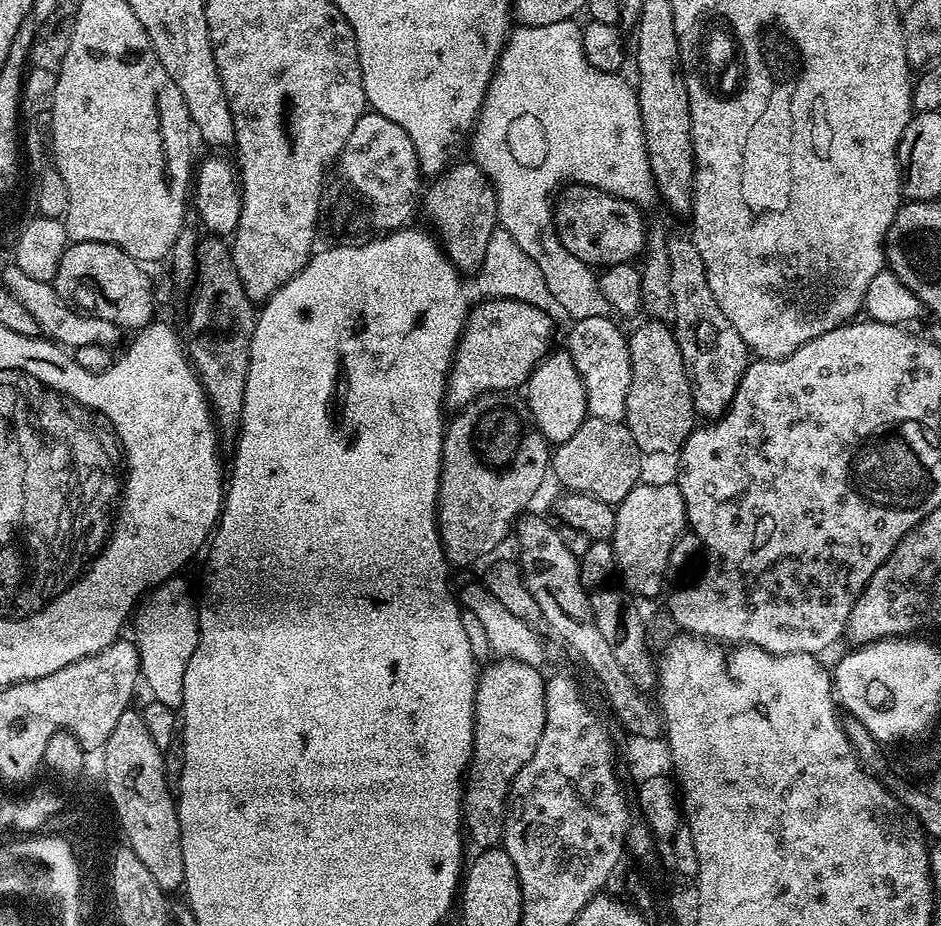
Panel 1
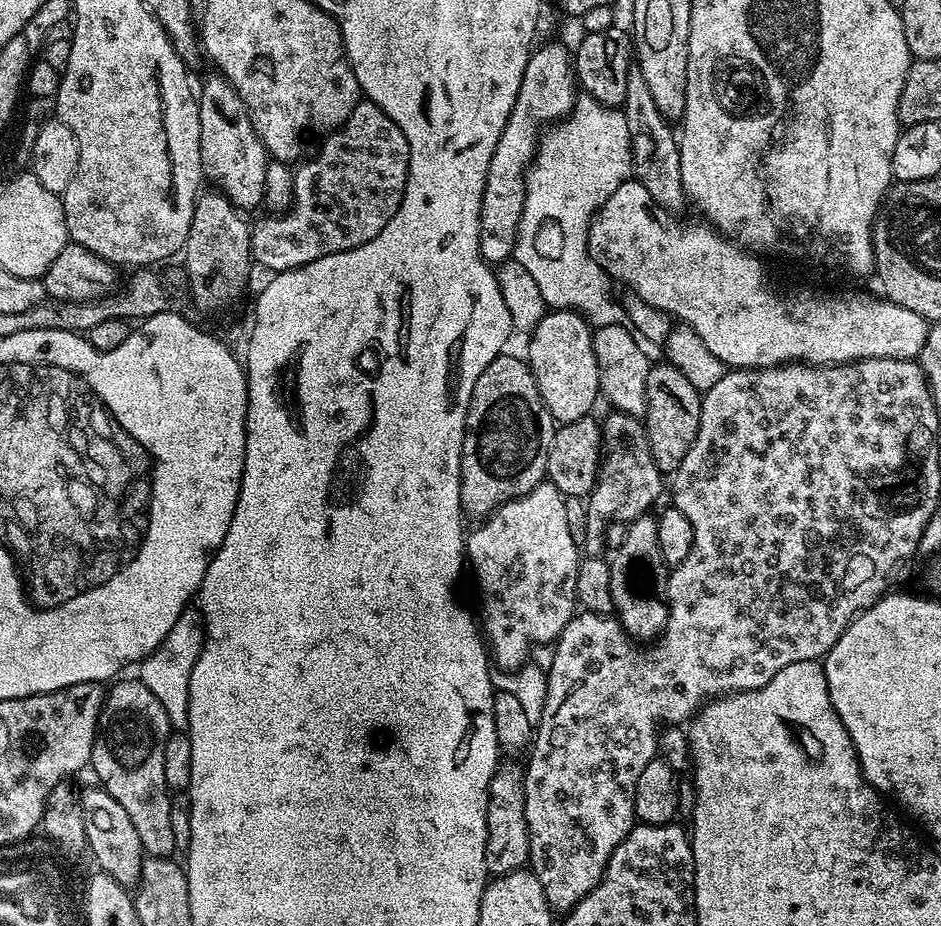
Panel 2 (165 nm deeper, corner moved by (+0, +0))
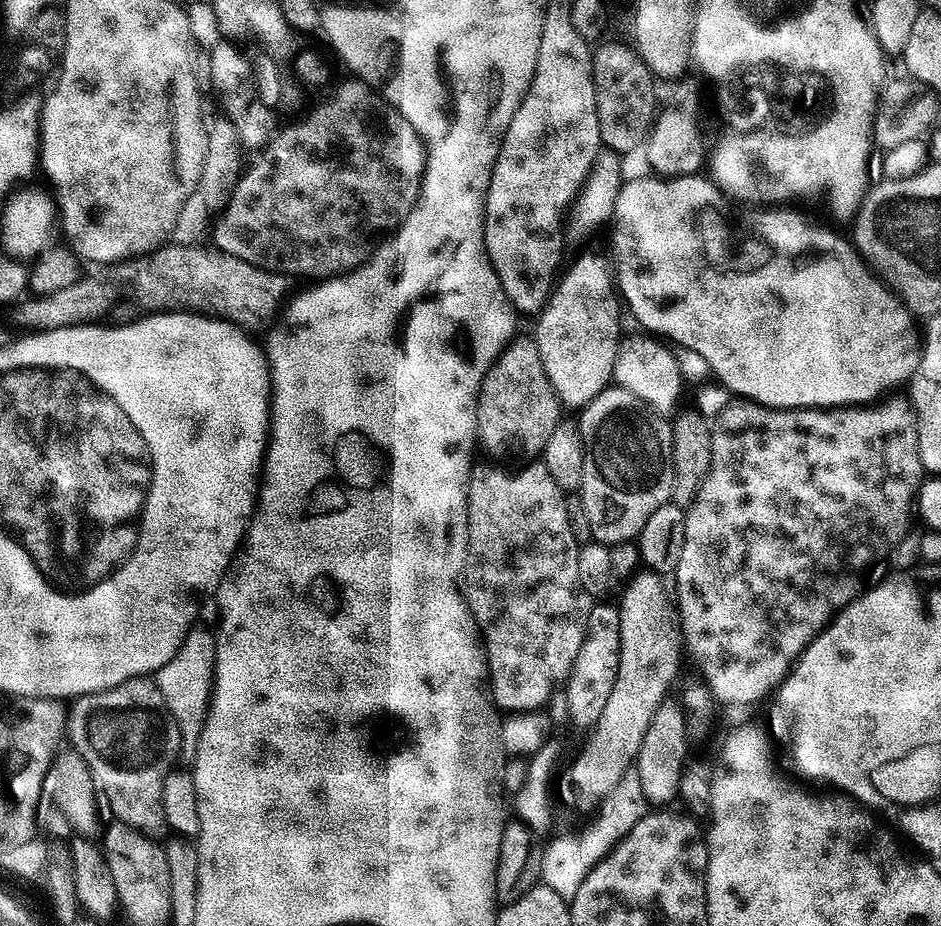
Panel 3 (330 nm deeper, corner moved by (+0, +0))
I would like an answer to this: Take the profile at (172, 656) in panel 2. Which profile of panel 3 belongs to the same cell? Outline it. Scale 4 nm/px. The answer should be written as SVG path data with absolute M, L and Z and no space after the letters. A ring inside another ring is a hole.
M193 626L186 634L178 654L154 673L158 690L166 698L166 710L174 718L180 731L180 742L185 753L195 753L196 743L208 713L208 699L212 696L212 667L216 661L216 637L213 629Z

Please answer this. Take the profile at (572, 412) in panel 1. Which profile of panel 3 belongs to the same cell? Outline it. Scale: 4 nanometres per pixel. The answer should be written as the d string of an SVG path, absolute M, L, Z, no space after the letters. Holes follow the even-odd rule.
M582 256L568 270L568 273L560 280L560 285L551 289L550 295L543 308L538 313L540 321L536 324L536 332L534 331L534 339L538 346L538 354L542 354L542 366L546 370L546 378L550 378L550 386L554 386L556 397L560 399L561 405L565 409L576 408L583 409L584 405L592 401L595 396L606 387L613 383L612 371L614 370L614 358L618 354L618 346L622 339L622 331L620 332L620 308L622 312L622 304L618 299L617 289L614 287L614 276L610 271L610 264L607 259L604 260L600 256Z

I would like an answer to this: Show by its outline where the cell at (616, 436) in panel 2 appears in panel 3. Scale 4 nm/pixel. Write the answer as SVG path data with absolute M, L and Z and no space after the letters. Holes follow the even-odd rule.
M619 386L601 390L579 416L584 465L578 494L586 506L592 539L609 546L635 541L646 526L646 518L672 499L672 425Z

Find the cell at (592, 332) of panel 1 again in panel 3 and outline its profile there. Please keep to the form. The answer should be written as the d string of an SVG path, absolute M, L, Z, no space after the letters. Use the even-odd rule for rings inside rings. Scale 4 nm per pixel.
M625 335L621 339L618 354L614 358L612 379L619 387L630 390L630 394L634 394L634 398L641 400L651 411L657 414L671 413L680 400L680 384L682 385L677 353L655 335L640 335L644 336Z

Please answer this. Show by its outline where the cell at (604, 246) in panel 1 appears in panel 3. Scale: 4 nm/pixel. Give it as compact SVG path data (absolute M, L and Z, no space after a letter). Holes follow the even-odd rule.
M647 174L648 176L640 176L637 180L625 179L621 183L618 190L618 198L614 202L614 210L612 211L612 218L610 221L610 229L612 228L612 256L610 255L610 264L614 269L614 284L618 289L619 295L622 297L623 303L632 311L632 316L641 324L641 329L647 330L649 333L655 334L657 337L663 338L665 341L671 342L673 345L679 346L681 349L688 349L697 354L702 354L702 358L706 358L711 375L719 383L723 384L729 393L738 395L737 397L745 398L747 401L756 404L765 404L771 408L835 408L837 406L848 406L851 404L864 404L869 400L880 398L889 391L887 390L891 384L900 384L911 381L912 376L916 373L916 367L920 361L920 349L922 347L921 337L918 335L918 328L914 323L914 317L911 312L905 308L904 303L892 293L887 284L864 263L859 252L847 239L842 240L836 233L830 232L826 228L819 228L816 224L811 224L802 216L798 216L794 212L784 212L781 207L772 206L767 210L748 210L745 216L728 217L729 201L726 199L723 192L712 183L711 179L704 174L693 174L691 176L673 176L671 178L657 178L655 175Z

